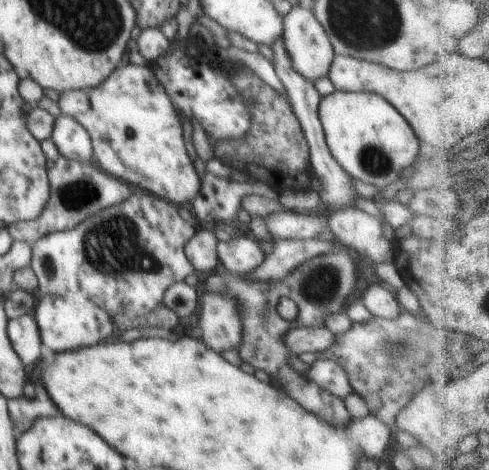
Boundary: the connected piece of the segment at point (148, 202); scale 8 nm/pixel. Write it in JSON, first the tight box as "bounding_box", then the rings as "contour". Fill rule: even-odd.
{"bounding_box":[30,186,196,316],"contour":[[[134,186],[132,198],[126,202],[108,206],[80,226],[47,234],[30,244],[30,268],[40,281],[42,294],[66,296],[68,292],[86,292],[88,300],[112,316],[130,308],[136,310],[136,306],[154,311],[172,284],[185,281],[196,272],[184,254],[185,245],[195,234],[195,225],[184,220],[174,204]]]}

